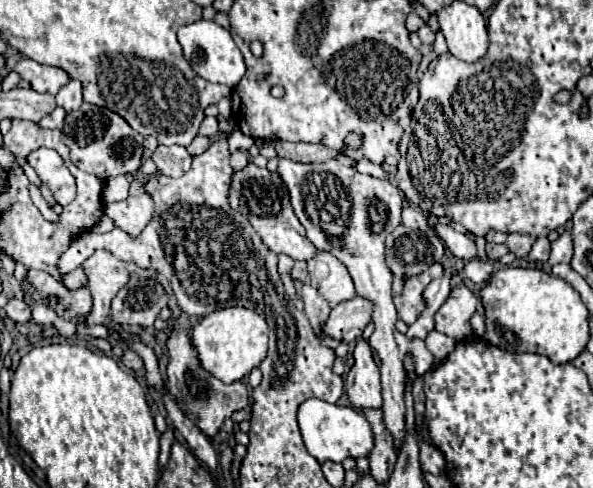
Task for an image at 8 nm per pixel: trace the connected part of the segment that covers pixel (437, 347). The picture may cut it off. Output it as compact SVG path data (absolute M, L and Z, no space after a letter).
M431 330L429 332L429 336L425 338L425 344L427 344L427 348L429 348L429 352L437 358L437 360L445 360L447 356L449 356L449 352L453 352L455 350L455 346L457 346L457 343L460 343L461 341L473 341L477 340L479 337L477 337L474 334L471 334L467 338L464 338L463 340L455 340L455 338L449 338L449 336L445 336L445 334L441 334L441 332L437 332L437 330Z

